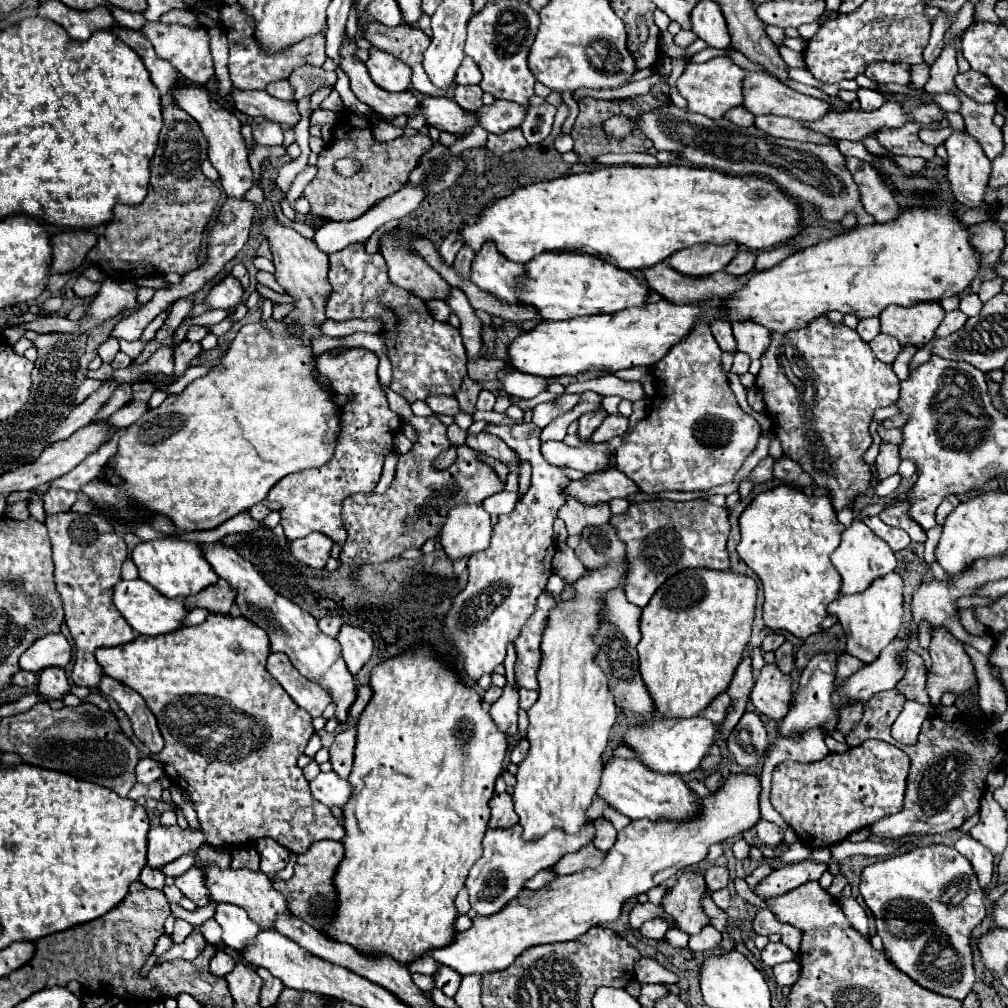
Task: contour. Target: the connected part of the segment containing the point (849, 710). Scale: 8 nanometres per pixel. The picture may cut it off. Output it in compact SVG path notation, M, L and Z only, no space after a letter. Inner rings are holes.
M850 704L840 712L840 720L838 720L838 730L842 734L846 734L862 716L862 706L864 704Z

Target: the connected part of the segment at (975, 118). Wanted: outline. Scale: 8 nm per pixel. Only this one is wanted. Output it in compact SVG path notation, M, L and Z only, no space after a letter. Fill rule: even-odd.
M954 88L954 96L960 100L960 114L964 118L966 124L966 132L978 140L978 144L982 146L982 150L986 152L986 156L990 160L994 160L996 156L1000 156L1000 152L1004 150L1004 142L1000 136L1000 128L994 126L992 116L996 114L994 104L980 104L974 102L970 96L966 96L964 92Z

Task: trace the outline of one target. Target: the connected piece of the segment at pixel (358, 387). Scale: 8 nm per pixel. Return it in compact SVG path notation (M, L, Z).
M350 348L344 350L340 356L324 352L320 354L320 360L316 360L316 368L320 374L332 380L334 392L352 398L342 406L336 452L324 466L316 470L304 470L280 480L280 484L276 484L268 492L268 500L276 500L284 506L280 510L280 524L288 540L304 538L310 532L322 532L342 546L346 542L346 528L340 518L342 500L356 492L372 492L376 488L384 456L394 450L392 442L400 428L400 418L388 408L386 394L380 388L376 376L378 358L374 352L364 348Z

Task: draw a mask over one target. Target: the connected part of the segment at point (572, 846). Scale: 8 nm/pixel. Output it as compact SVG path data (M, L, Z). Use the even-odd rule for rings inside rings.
M594 822L584 824L584 828L580 828L580 832L572 834L572 836L566 834L562 828L554 828L538 840L524 840L520 826L488 830L482 840L484 854L472 866L465 881L465 888L470 894L472 908L480 916L490 916L490 914L500 912L512 898L518 896L518 892L524 888L526 880L536 876L540 870L554 866L562 856L578 852L582 846L590 844L594 840L594 836L596 836Z

